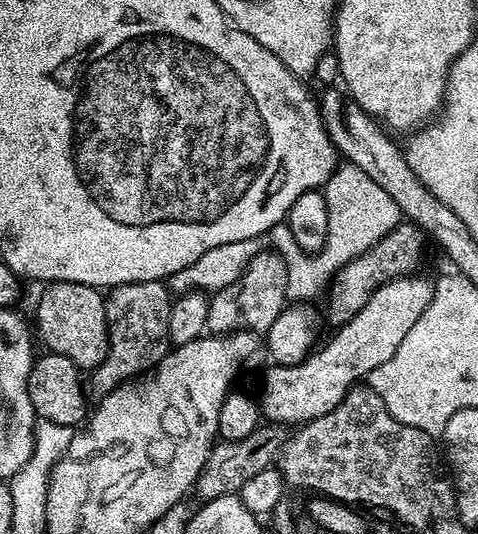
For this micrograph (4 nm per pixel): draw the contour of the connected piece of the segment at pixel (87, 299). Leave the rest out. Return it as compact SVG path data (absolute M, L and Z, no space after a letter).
M73 281L49 283L42 290L39 304L35 307L35 323L47 346L44 348L50 354L69 357L77 368L99 367L107 356L107 304L104 292L98 286Z

